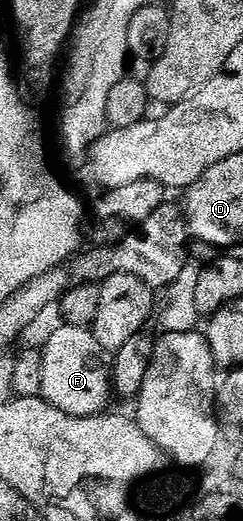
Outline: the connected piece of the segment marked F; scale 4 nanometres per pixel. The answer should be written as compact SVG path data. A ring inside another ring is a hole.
M58 324L58 327L46 338L46 343L40 349L42 359L42 393L56 408L68 412L72 416L88 416L100 414L107 409L112 395L112 358L100 340L96 340L93 329L84 326L67 326Z

